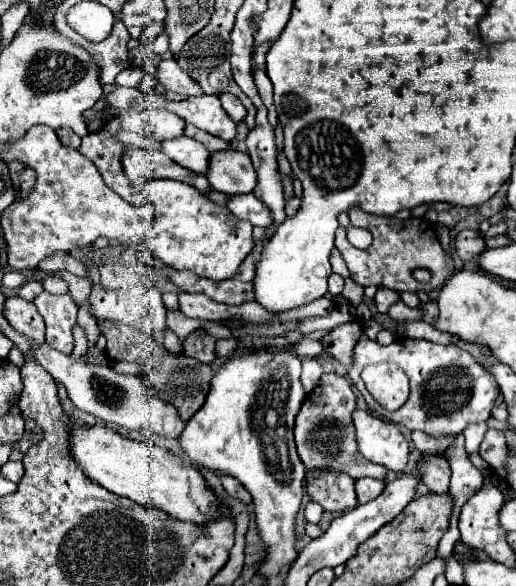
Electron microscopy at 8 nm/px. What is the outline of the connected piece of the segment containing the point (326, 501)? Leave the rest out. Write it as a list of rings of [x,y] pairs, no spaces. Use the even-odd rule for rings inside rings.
[[[318,469],[314,471],[314,475],[308,475],[306,491],[312,501],[324,507],[324,511],[342,513],[358,505],[354,493],[354,479],[346,473]]]

